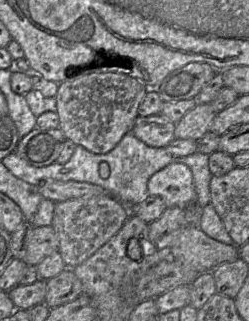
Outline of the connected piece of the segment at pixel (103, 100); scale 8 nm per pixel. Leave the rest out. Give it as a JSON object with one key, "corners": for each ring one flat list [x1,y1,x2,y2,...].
{"corners":[[90,72,59,83,55,96,59,129,66,139,94,154,113,150,131,132,138,108,148,91,140,80,123,73]]}

